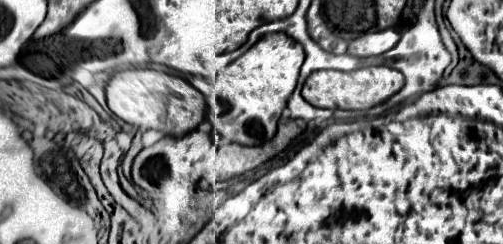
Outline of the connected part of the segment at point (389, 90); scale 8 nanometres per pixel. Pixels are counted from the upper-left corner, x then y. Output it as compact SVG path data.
M385 65L363 67L363 69L357 69L357 71L349 71L349 73L343 73L343 71L315 71L305 81L301 95L307 103L311 103L315 107L369 109L369 107L375 107L375 105L383 103L391 95L395 95L403 85L405 85L405 77L399 71L389 69Z

